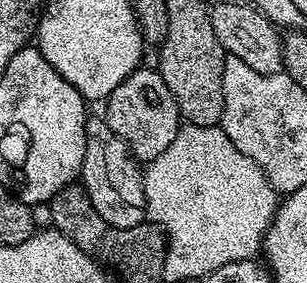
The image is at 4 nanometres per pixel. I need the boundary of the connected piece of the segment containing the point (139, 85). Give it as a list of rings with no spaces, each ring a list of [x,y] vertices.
[[[138,67],[130,77],[123,79],[123,83],[111,91],[103,105],[103,120],[109,124],[111,131],[115,131],[115,135],[119,135],[119,139],[127,143],[129,150],[141,163],[154,161],[163,155],[183,124],[175,99],[171,91],[167,91],[167,83],[163,83],[161,74],[156,68],[145,68]]]

